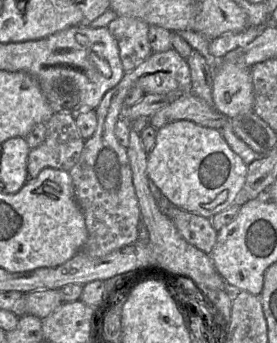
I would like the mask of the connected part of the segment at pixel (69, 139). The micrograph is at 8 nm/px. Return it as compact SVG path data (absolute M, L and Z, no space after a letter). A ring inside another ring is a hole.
M54 113L45 125L44 141L29 151L27 181L35 179L45 167L69 172L84 147L85 140L79 133L76 113Z

